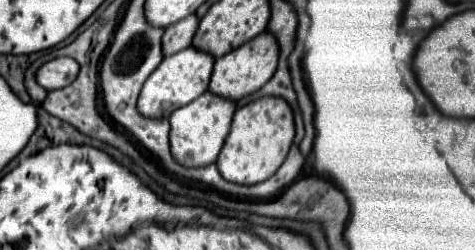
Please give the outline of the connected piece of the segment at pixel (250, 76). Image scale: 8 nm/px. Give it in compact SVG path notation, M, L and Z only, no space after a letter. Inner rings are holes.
M263 32L263 34L255 36L253 40L245 42L243 46L239 46L237 50L225 54L223 58L217 58L215 68L213 68L213 76L209 82L209 92L219 98L233 100L233 102L239 102L241 98L255 94L273 76L273 72L277 68L279 46L275 46L275 44L277 44L277 40L271 34Z

